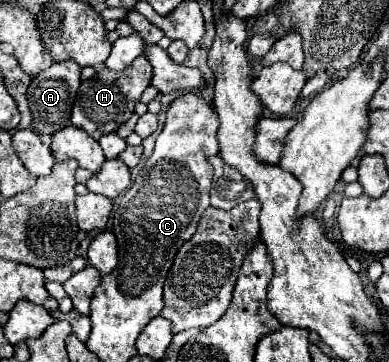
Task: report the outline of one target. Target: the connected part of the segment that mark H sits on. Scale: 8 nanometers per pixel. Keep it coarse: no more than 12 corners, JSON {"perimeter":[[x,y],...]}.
{"perimeter":[[138,56],[100,66],[78,88],[70,118],[94,140],[116,132],[150,86]]}

